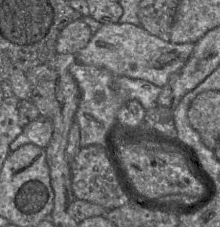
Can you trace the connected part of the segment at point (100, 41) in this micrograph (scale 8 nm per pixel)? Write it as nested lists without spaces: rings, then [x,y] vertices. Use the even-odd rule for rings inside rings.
[[[130,23],[103,24],[88,44],[76,55],[77,63],[105,68],[114,75],[142,79],[164,87],[173,73],[182,68],[194,49],[194,43],[173,44]]]

